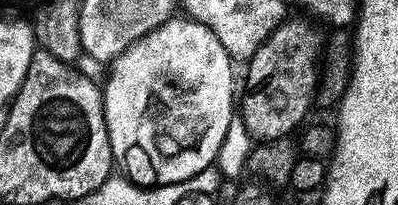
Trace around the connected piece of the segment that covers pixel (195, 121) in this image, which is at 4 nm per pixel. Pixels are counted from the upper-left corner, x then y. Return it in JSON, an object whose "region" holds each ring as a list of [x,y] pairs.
{"region":[[[173,16],[165,24],[161,24],[155,30],[138,38],[121,56],[117,56],[110,63],[109,73],[106,75],[103,91],[103,111],[107,121],[107,131],[111,141],[111,157],[117,163],[124,175],[136,186],[144,188],[158,185],[169,185],[177,181],[189,180],[203,169],[210,167],[216,161],[225,134],[229,132],[229,124],[232,115],[236,113],[237,103],[233,98],[233,59],[227,54],[217,36],[205,24],[192,21],[187,16]]]}

